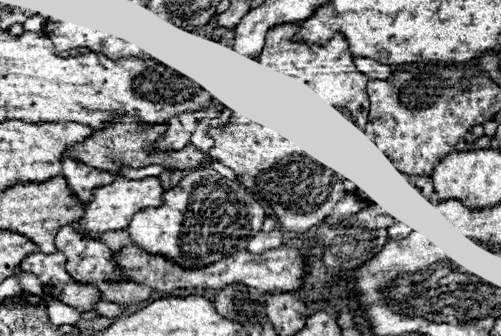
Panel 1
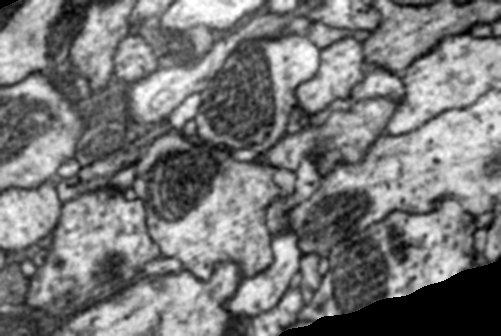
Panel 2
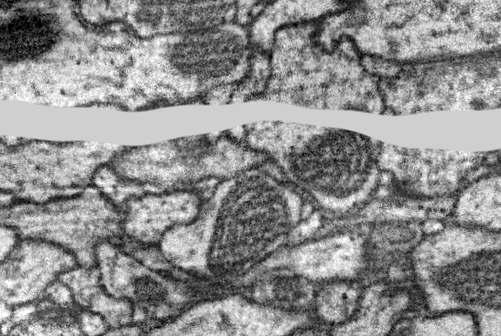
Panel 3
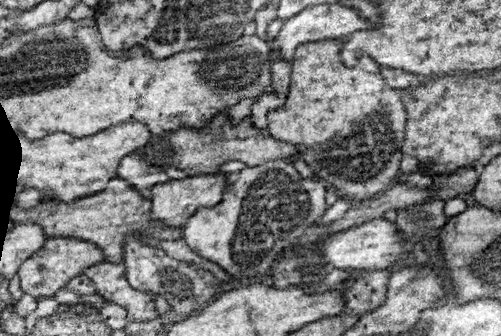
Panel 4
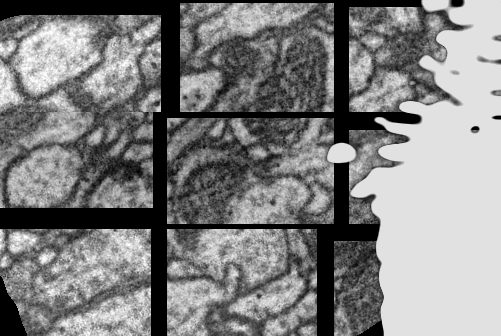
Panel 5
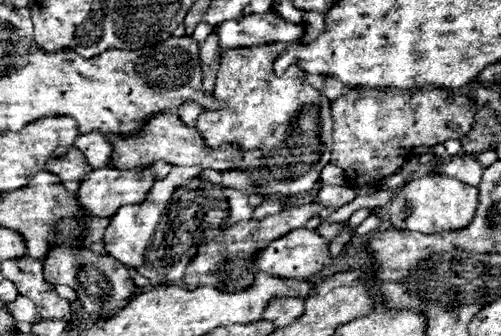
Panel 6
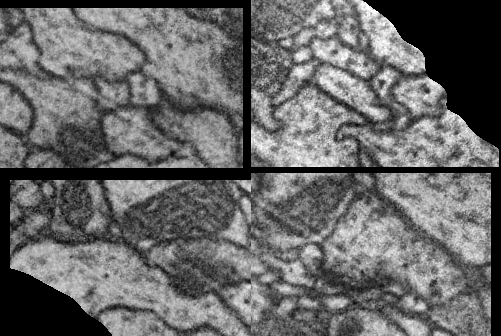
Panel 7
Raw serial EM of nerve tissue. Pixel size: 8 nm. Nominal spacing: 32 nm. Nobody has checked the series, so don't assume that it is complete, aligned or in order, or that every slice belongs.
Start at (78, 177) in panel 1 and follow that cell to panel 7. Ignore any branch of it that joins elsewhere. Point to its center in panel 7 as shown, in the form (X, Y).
(117, 93)

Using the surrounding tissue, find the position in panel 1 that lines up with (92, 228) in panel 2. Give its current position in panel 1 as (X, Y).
(417, 139)

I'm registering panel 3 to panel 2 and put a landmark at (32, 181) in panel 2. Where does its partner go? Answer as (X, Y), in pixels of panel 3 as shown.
(472, 228)

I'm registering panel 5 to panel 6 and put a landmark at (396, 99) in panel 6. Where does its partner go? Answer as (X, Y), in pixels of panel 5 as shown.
(112, 282)

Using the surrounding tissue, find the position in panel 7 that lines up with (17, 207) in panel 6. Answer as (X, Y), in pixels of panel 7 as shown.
(44, 88)

